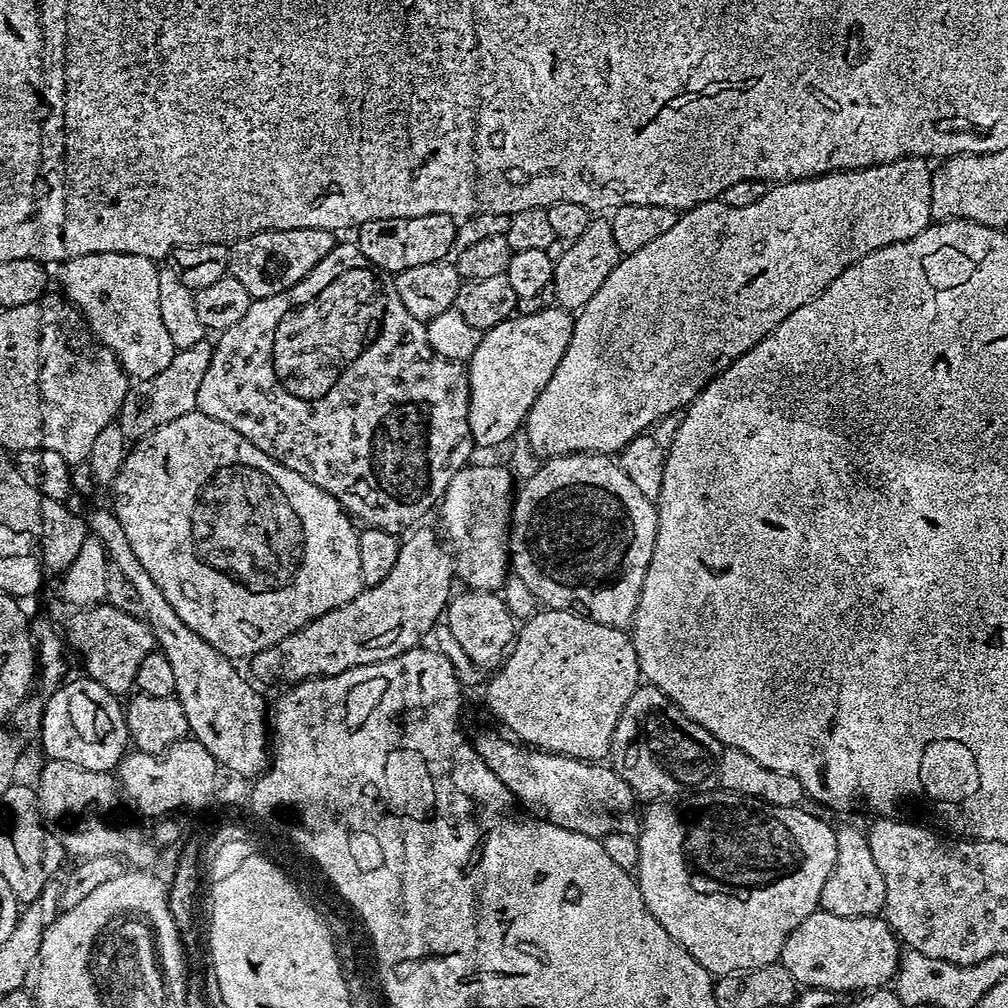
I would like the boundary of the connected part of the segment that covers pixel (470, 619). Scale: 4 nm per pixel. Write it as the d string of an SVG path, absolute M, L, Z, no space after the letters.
M479 590L460 591L457 591L448 602L446 609L447 635L454 637L458 641L458 646L462 646L462 650L466 650L470 662L474 662L476 668L495 670L503 664L506 653L515 641L518 631L517 621L508 611L508 605L505 604L503 595Z

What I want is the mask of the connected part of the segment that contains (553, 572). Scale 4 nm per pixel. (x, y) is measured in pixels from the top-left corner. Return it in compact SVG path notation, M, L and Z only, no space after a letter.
M571 452L565 456L549 456L539 465L537 472L532 477L525 479L519 485L518 491L515 493L508 534L510 568L515 576L522 578L522 582L526 582L530 594L534 594L536 601L545 609L572 610L579 606L589 620L611 628L628 630L631 629L632 621L636 619L642 584L646 582L646 570L650 566L650 558L654 558L657 526L656 504L650 498L646 498L646 494L642 494L635 488L634 482L630 482L630 478L626 478L626 470L622 470L612 456L598 456L595 452Z

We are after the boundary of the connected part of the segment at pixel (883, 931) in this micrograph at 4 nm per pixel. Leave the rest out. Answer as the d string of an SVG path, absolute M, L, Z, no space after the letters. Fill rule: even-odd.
M817 910L786 938L779 963L805 989L820 988L823 992L863 994L883 988L895 977L900 966L902 944L888 921L879 915L842 918Z

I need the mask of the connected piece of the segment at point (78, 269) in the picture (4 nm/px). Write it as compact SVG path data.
M114 251L91 252L61 261L56 270L65 299L79 309L93 336L115 354L131 379L154 378L170 366L178 349L159 309L160 268L154 260Z

